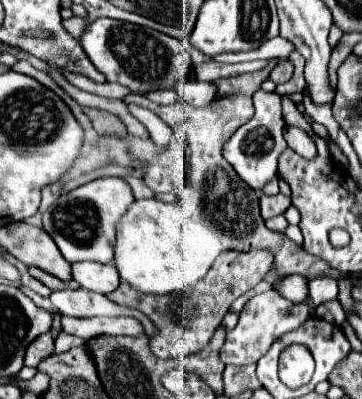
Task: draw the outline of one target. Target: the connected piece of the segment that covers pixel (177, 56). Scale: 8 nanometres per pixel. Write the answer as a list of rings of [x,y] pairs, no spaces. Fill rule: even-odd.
[[[97,19],[87,25],[79,43],[91,63],[107,77],[107,81],[119,83],[133,93],[147,95],[159,89],[173,89],[183,77],[189,77],[193,73],[191,57],[187,55],[179,39],[133,23],[117,19]]]

